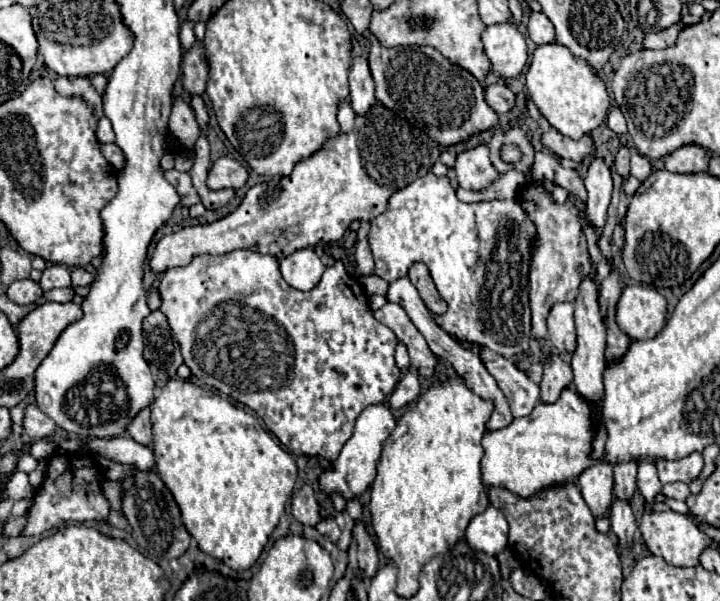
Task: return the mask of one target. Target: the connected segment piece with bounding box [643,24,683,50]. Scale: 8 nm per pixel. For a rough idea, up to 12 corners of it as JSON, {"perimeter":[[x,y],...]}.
{"perimeter":[[681,24],[647,34],[643,46],[653,50],[675,44]]}

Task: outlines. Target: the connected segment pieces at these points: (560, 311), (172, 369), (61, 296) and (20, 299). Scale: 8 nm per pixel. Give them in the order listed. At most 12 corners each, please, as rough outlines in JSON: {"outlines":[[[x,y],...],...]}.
{"outlines":[[[557,302],[547,318],[549,340],[575,352],[573,304]],[[161,310],[143,320],[143,356],[159,380],[183,364]],[[55,288],[45,292],[51,302],[71,302],[73,288]],[[17,280],[7,288],[15,304],[33,304],[43,296],[41,286],[31,280]]]}

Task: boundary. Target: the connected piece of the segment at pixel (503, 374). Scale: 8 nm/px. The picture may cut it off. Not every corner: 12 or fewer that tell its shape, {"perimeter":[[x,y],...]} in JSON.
{"perimeter":[[487,346],[471,348],[497,380],[515,418],[531,414],[539,386],[517,364]]}

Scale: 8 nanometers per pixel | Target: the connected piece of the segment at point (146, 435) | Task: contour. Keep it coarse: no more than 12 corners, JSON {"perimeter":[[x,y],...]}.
{"perimeter":[[149,408],[131,420],[127,434],[149,446],[153,442]]}

